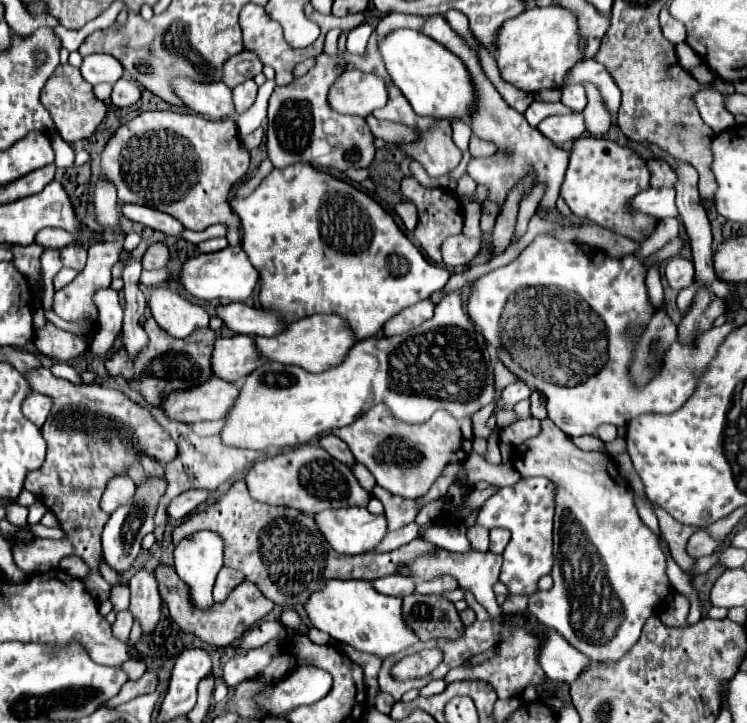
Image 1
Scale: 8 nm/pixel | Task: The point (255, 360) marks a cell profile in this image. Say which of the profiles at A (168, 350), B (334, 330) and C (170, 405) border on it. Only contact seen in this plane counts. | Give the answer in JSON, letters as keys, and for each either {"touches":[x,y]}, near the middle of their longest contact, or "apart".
{"A":{"touches":[211,357]},"B":{"touches":[257,351]},"C":{"touches":[225,380]}}

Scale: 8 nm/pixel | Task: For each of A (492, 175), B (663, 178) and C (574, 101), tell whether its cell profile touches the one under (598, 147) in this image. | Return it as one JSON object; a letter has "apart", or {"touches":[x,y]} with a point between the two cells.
{"A":{"touches":[565,173]},"B":{"touches":[649,172]},"C":"apart"}

